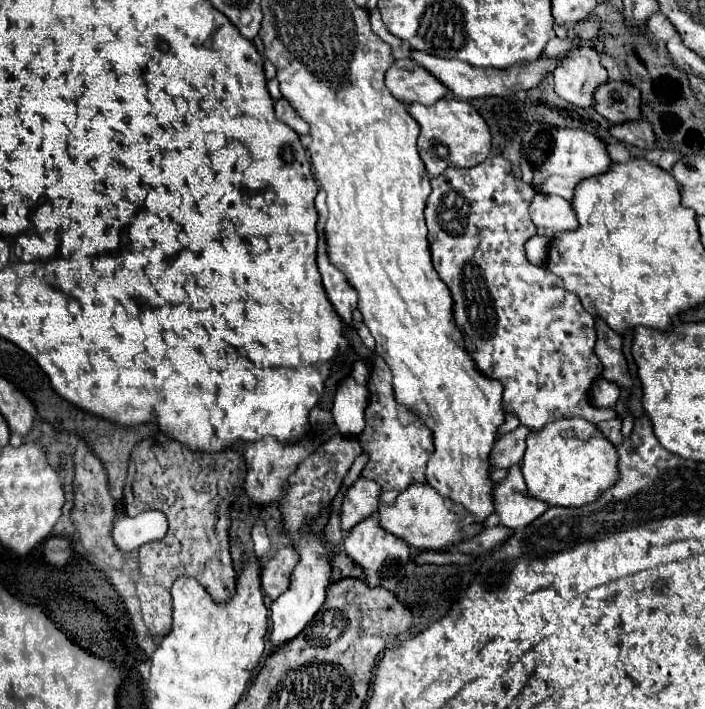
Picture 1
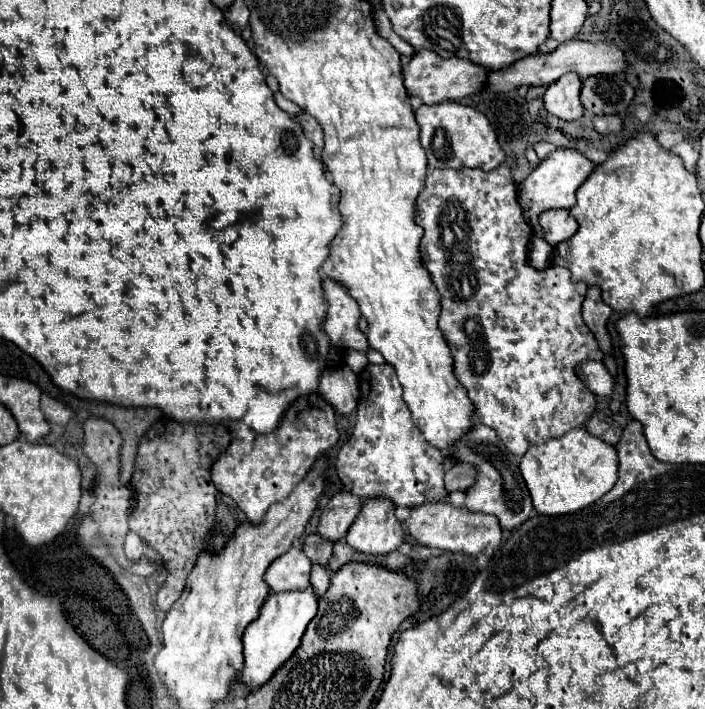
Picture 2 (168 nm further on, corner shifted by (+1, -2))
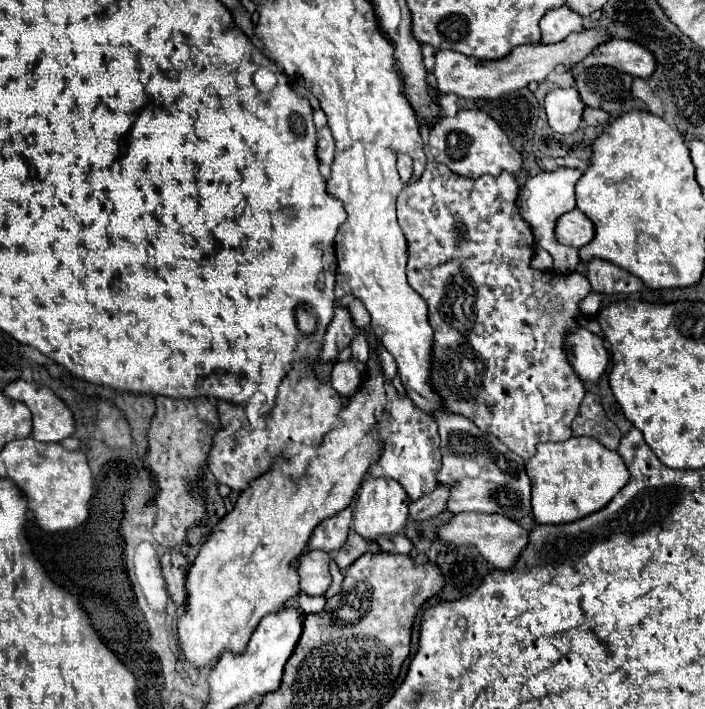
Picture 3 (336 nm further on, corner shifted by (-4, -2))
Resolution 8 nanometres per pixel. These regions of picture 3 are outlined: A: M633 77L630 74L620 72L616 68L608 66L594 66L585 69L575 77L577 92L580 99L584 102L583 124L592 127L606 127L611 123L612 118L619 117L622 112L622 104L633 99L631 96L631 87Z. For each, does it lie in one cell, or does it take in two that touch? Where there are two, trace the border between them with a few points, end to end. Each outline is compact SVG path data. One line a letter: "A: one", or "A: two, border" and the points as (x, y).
A: two, border (585, 106), (598, 107), (612, 117)

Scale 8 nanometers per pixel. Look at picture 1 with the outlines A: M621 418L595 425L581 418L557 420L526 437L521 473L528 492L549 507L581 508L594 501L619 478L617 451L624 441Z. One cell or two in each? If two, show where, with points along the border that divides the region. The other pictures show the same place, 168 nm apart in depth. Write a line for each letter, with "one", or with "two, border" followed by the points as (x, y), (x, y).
A: two, border (597, 425), (597, 429), (617, 448)

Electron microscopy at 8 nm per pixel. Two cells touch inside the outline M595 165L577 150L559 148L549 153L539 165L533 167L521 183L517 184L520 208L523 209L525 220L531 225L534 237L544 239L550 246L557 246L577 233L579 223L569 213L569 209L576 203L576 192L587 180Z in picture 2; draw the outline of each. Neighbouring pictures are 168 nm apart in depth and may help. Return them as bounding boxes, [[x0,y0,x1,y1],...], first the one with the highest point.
[[517,148,595,239],[539,209,579,246]]

